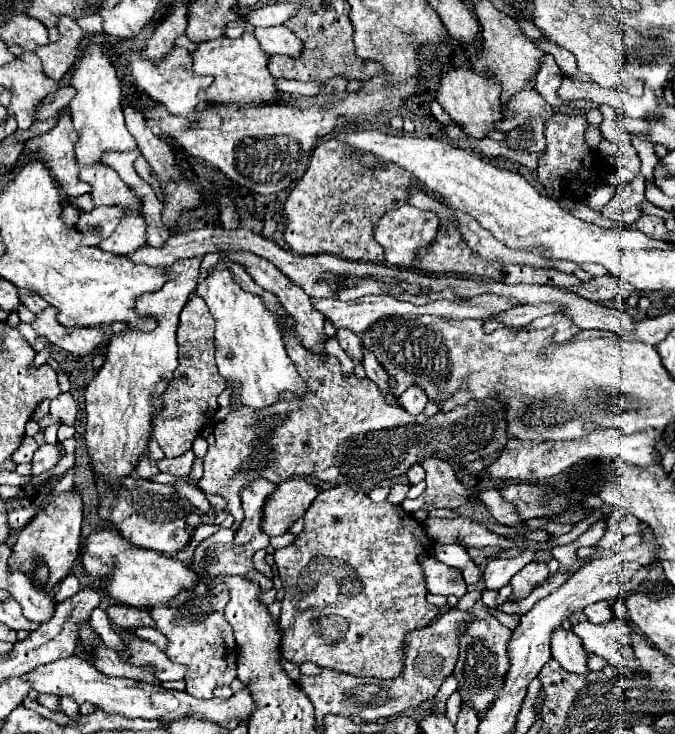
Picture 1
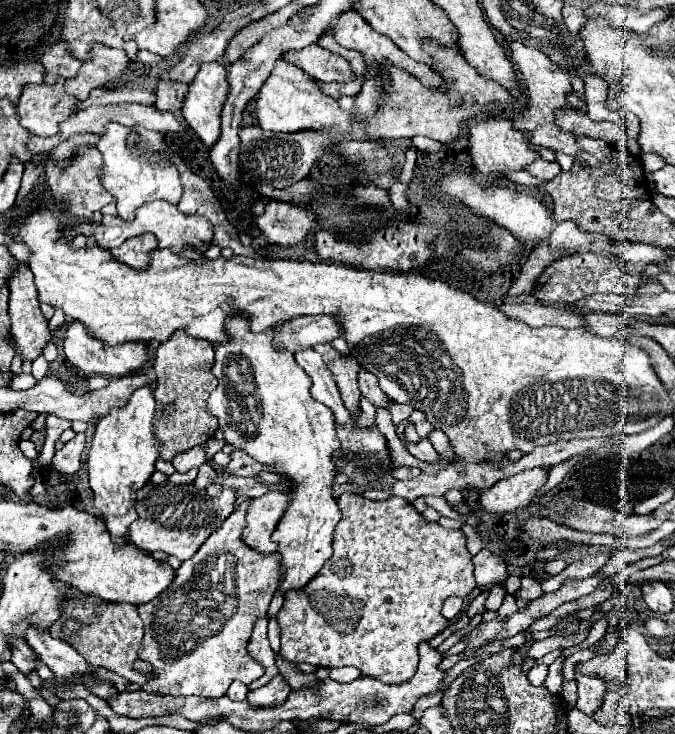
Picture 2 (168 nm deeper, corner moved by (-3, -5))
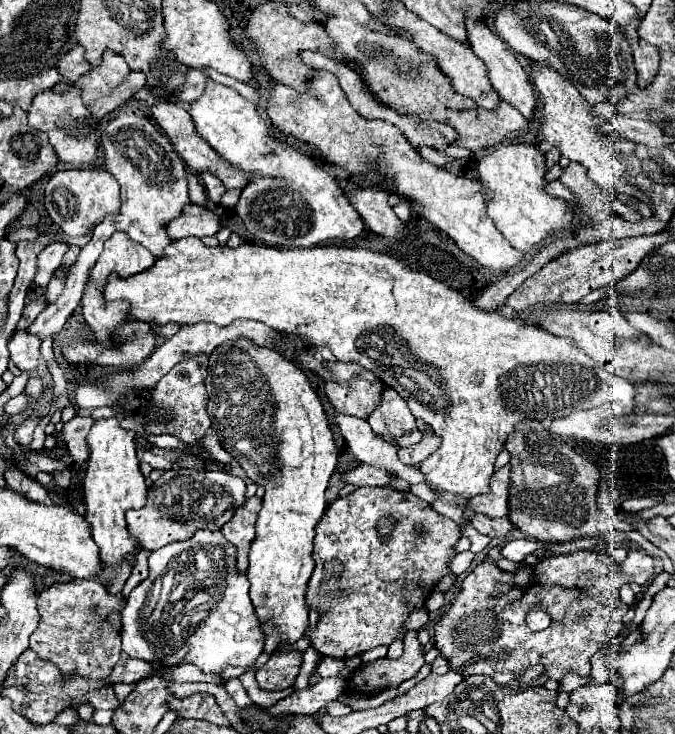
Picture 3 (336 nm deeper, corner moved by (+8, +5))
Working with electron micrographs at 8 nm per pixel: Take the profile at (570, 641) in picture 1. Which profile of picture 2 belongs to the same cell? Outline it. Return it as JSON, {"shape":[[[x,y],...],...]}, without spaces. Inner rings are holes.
{"shape":[[[576,675],[578,681],[578,703],[576,707],[586,713],[594,715],[604,705],[606,697],[606,685],[598,677],[586,677],[586,675]]]}

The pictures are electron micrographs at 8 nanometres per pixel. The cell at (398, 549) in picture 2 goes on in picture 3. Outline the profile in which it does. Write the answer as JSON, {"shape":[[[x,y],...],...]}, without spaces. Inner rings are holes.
{"shape":[[[359,487],[355,489],[353,493],[345,495],[345,497],[339,497],[335,499],[327,509],[325,509],[325,515],[321,517],[321,521],[317,523],[317,529],[315,529],[315,571],[309,579],[309,585],[307,585],[307,593],[305,593],[305,603],[311,611],[317,611],[319,613],[319,619],[315,625],[311,625],[305,635],[311,639],[311,647],[323,655],[323,657],[335,657],[335,659],[349,659],[349,657],[355,657],[355,655],[361,655],[373,647],[379,647],[379,645],[391,645],[395,639],[399,639],[403,633],[405,633],[405,619],[413,613],[413,611],[419,611],[425,607],[425,599],[427,595],[437,587],[437,583],[445,577],[445,575],[451,575],[451,569],[449,569],[449,561],[457,555],[455,551],[455,543],[459,541],[461,537],[461,531],[457,527],[455,521],[439,515],[437,511],[431,509],[429,503],[425,501],[419,501],[413,493],[403,493],[403,491],[395,491],[393,487]],[[381,517],[391,517],[395,519],[395,525],[393,529],[389,531],[389,537],[383,539],[383,535],[379,533],[379,519]]]}

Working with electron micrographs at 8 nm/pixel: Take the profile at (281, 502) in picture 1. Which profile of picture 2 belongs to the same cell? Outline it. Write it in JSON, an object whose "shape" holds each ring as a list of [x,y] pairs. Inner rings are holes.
{"shape":[[[268,491],[268,495],[252,499],[246,513],[242,541],[262,555],[274,553],[278,545],[270,539],[270,535],[280,517],[284,515],[288,503],[290,501],[286,491]]]}

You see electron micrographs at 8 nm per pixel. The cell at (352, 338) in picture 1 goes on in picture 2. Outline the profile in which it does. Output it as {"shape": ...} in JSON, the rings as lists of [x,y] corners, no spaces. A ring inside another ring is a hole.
{"shape":[[[360,369],[360,391],[362,391],[362,395],[364,395],[374,407],[388,409],[388,407],[394,403],[394,399],[390,399],[388,395],[384,395],[384,391],[380,389],[376,375],[372,375],[372,373],[364,371],[364,369]]]}

